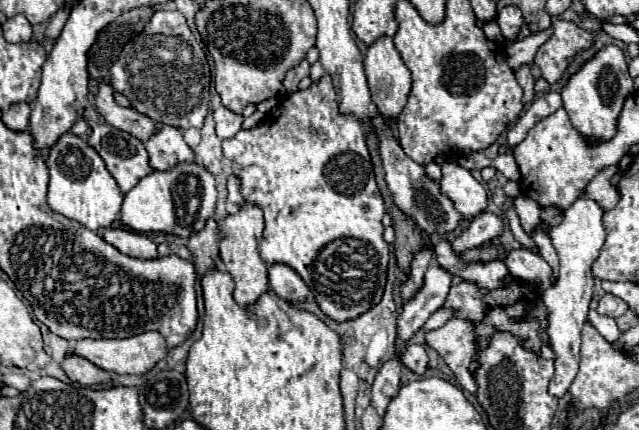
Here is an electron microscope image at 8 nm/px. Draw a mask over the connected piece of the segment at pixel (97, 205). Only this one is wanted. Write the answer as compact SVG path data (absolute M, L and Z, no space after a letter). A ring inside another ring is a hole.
M72 132L62 134L62 138L58 138L58 142L48 150L46 164L50 170L48 206L54 212L76 220L90 230L108 228L114 222L114 216L122 206L122 192L112 174L106 170L104 160L86 142L86 138L74 136Z

